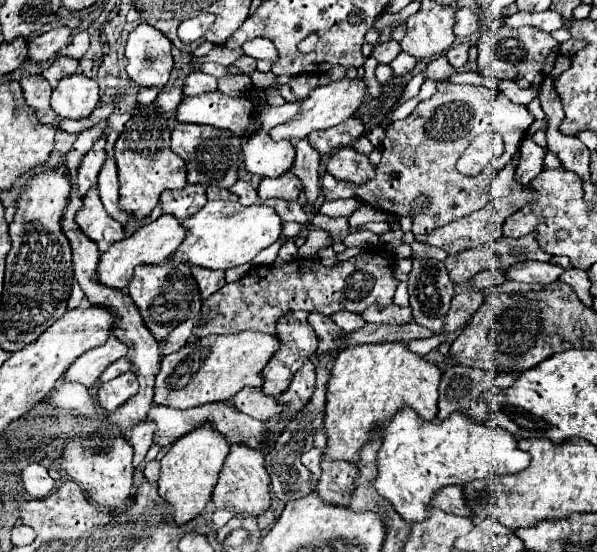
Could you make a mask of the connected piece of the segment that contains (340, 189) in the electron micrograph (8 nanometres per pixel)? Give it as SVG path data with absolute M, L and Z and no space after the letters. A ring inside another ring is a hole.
M443 83L439 85L437 93L429 99L429 101L421 101L415 111L401 119L401 121L393 121L387 129L385 129L385 139L381 141L381 163L377 165L377 175L373 179L369 179L363 185L353 185L351 181L337 181L331 173L325 173L321 179L321 187L323 187L323 195L325 199L345 199L345 197L357 197L361 201L365 201L367 205L393 213L393 215L411 215L411 201L417 195L429 195L431 203L427 207L425 213L415 215L413 217L413 233L415 235L425 235L437 227L443 227L455 219L467 217L473 211L483 209L489 203L489 183L495 177L501 167L505 167L513 153L519 149L523 137L527 135L529 125L535 121L535 117L531 117L527 105L517 105L513 101L509 101L501 91L497 89L487 89L487 87L475 87L475 85L451 85L451 83ZM485 131L497 131L503 135L503 143L505 143L505 153L503 161L493 159L485 165L483 171L477 173L477 177L469 177L469 175L461 175L457 171L457 161L463 155L463 151L467 151L471 139L479 133Z

